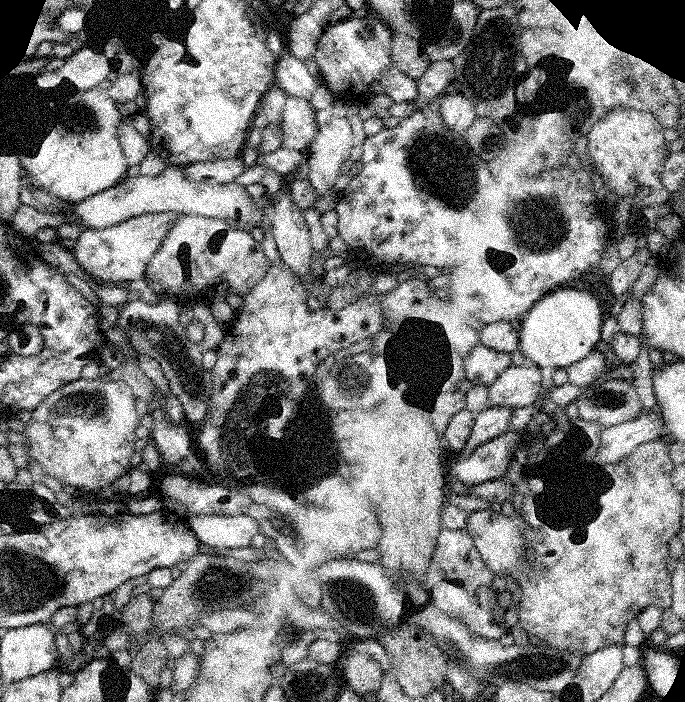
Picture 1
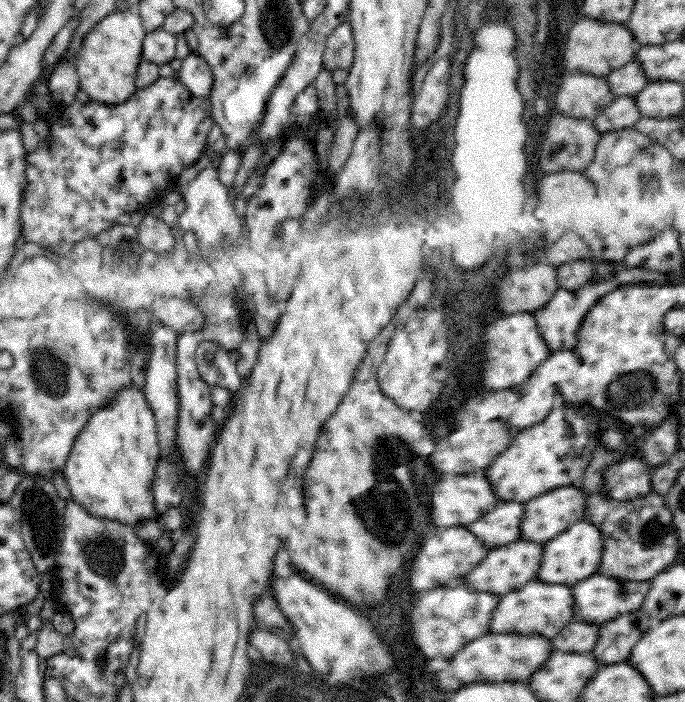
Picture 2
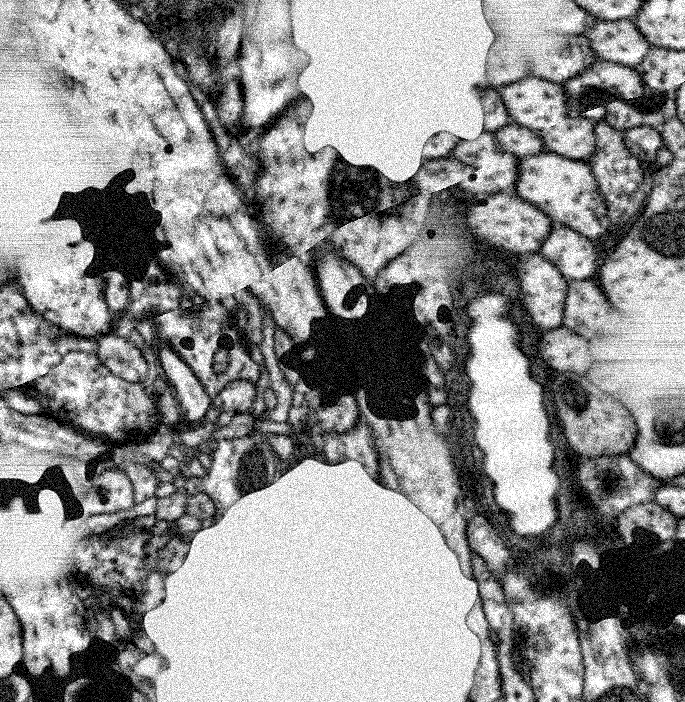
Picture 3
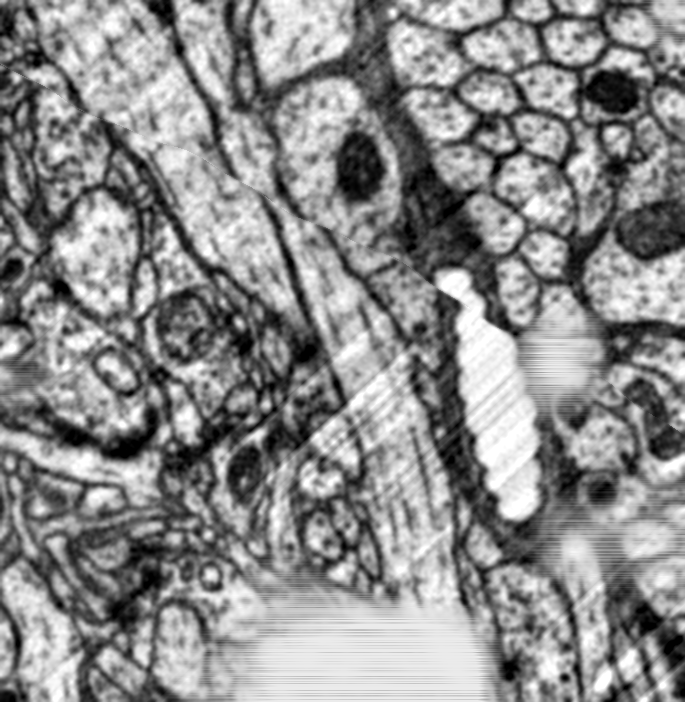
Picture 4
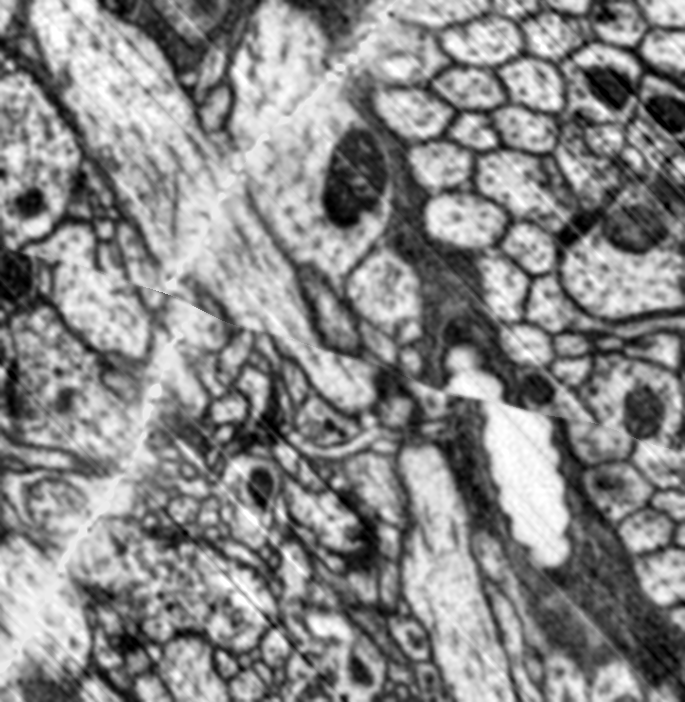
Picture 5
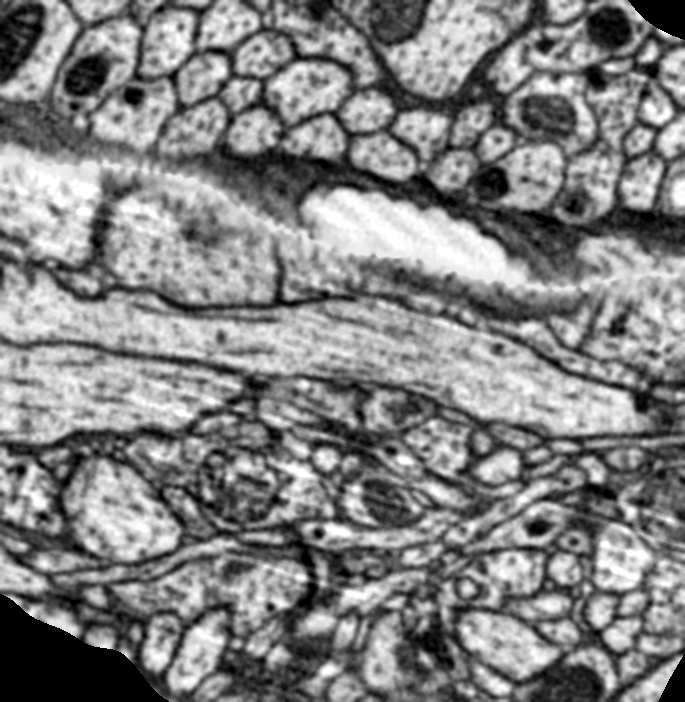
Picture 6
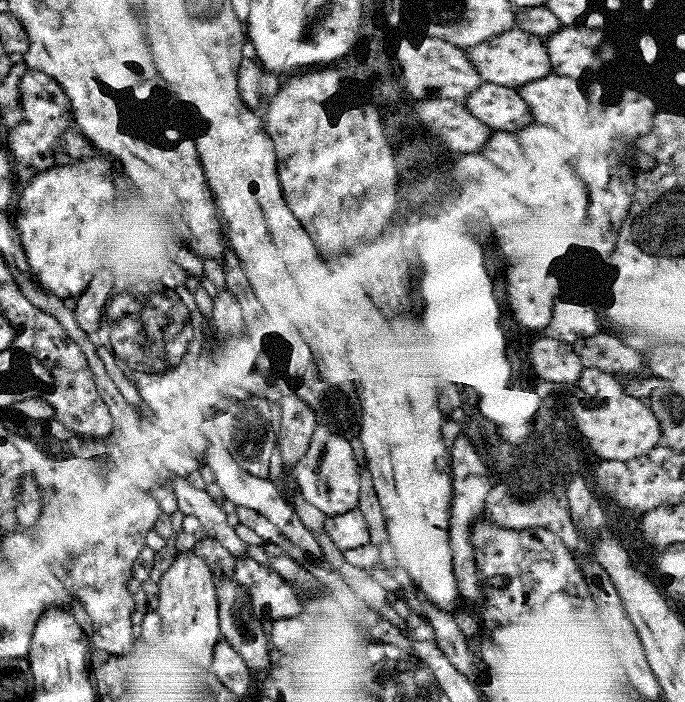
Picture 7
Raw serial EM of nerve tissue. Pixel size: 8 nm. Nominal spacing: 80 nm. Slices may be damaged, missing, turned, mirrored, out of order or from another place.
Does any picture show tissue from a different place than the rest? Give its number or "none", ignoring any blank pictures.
1

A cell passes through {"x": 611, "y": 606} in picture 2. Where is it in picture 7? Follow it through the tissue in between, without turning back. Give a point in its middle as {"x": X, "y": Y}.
{"x": 583, "y": 53}

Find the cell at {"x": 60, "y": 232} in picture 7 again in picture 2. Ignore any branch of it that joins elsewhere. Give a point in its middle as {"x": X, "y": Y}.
{"x": 110, "y": 471}

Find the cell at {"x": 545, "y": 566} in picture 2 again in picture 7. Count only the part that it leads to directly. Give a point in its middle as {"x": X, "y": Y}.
{"x": 561, "y": 103}

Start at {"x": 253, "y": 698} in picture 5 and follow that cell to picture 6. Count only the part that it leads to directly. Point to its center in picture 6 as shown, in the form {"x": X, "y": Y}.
{"x": 600, "y": 611}

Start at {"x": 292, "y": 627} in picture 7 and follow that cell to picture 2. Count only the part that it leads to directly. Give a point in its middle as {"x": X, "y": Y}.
{"x": 195, "y": 73}

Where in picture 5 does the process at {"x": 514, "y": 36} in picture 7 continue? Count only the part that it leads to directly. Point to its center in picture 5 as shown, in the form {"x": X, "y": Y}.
{"x": 492, "y": 42}

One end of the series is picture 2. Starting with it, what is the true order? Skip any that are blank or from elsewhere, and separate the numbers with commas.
2, 5, 3, 4, 6, 7

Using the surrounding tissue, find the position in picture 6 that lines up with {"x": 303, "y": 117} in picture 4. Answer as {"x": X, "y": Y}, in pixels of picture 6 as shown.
{"x": 141, "y": 262}

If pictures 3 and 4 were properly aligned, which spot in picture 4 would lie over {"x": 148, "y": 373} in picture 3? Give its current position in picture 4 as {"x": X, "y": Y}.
{"x": 142, "y": 388}

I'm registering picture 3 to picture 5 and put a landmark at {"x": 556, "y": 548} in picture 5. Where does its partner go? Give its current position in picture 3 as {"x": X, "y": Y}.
{"x": 550, "y": 542}

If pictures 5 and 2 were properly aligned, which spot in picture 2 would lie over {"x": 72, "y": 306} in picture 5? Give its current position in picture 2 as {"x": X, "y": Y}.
{"x": 86, "y": 472}

